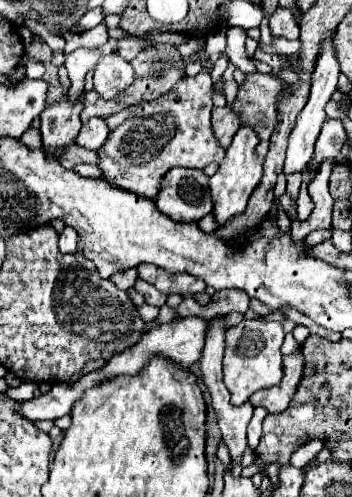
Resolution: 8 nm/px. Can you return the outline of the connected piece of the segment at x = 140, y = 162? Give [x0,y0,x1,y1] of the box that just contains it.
[99,67,225,199]

